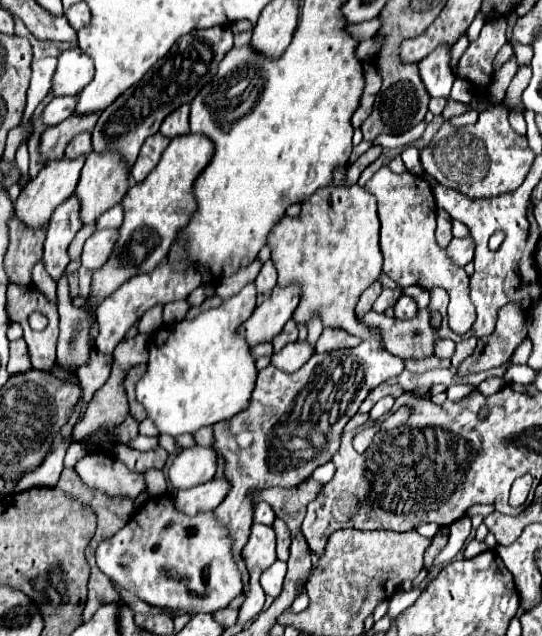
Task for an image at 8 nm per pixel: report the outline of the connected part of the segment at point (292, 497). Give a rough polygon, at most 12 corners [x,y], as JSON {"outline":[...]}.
{"outline":[[309,478],[297,488],[267,488],[253,498],[297,532],[305,508],[321,492]]}

